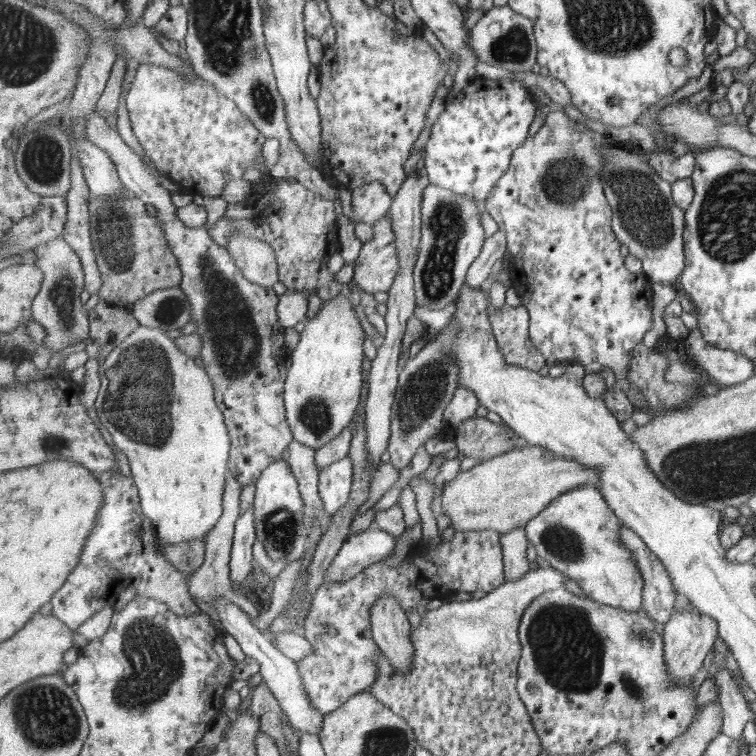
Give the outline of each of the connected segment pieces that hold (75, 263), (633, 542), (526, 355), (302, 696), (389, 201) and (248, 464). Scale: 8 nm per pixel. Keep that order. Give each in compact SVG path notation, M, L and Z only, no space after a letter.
M59 236L37 246L29 261L43 271L43 288L32 304L32 318L47 333L45 346L62 353L69 346L85 343L90 338L89 316L84 311L84 304L81 304L81 292L85 290L85 270L79 256L71 249L71 244Z
M622 524L621 536L631 549L643 573L643 579L646 580L642 608L651 615L651 619L666 625L679 601L679 592L673 584L673 577L661 559L635 530Z
M490 289L487 292L487 301L489 301L494 334L506 359L532 371L541 370L543 366L550 365L547 357L531 340L529 310L522 303L515 307L505 304L501 310L497 310L493 306Z
M221 600L221 602L215 602L215 610L217 610L223 629L237 640L244 654L259 660L261 664L260 674L262 675L264 685L280 703L280 708L291 720L291 726L300 734L321 735L326 716L323 715L323 712L316 710L316 707L310 700L302 675L297 670L297 662L285 656L273 644L271 637L265 638L259 632L259 628L253 626L252 619L241 610L239 604L235 604L231 600Z
M375 180L352 192L352 221L369 225L377 225L383 218L386 218L393 205L393 198L387 193L386 187Z
M97 111L93 112L91 116L87 116L85 125L87 125L88 138L99 145L99 148L107 152L115 161L124 187L146 204L155 207L157 211L156 218L159 223L162 223L163 231L171 244L170 248L177 256L183 270L183 282L180 287L187 294L189 304L191 304L192 322L197 328L195 333L203 339L203 351L201 351L203 368L214 381L217 393L215 398L230 429L232 447L229 474L237 476L243 486L256 483L262 473L270 467L270 464L286 456L288 446L295 439L294 432L287 422L284 396L288 377L285 362L288 361L291 351L285 346L285 332L279 323L280 296L275 294L272 287L264 287L247 279L245 273L238 268L236 260L229 250L223 244L217 244L205 227L190 228L177 218L175 213L177 207L172 201L172 191L161 186L159 179L151 173L151 169L145 166L145 162L135 154L135 150L131 146L125 144L125 140L119 136L117 128L113 128L105 117L99 115Z

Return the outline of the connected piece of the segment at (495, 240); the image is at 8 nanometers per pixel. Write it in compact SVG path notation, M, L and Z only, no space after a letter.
M500 228L489 237L485 238L481 255L470 267L467 275L467 285L479 289L481 284L495 272L500 264L503 255L508 251L507 234Z

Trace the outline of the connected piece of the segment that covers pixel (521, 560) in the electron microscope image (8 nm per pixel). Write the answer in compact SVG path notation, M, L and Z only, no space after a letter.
M517 527L507 533L502 533L504 554L504 572L506 582L517 582L522 579L536 564L529 560L530 541L525 527Z

